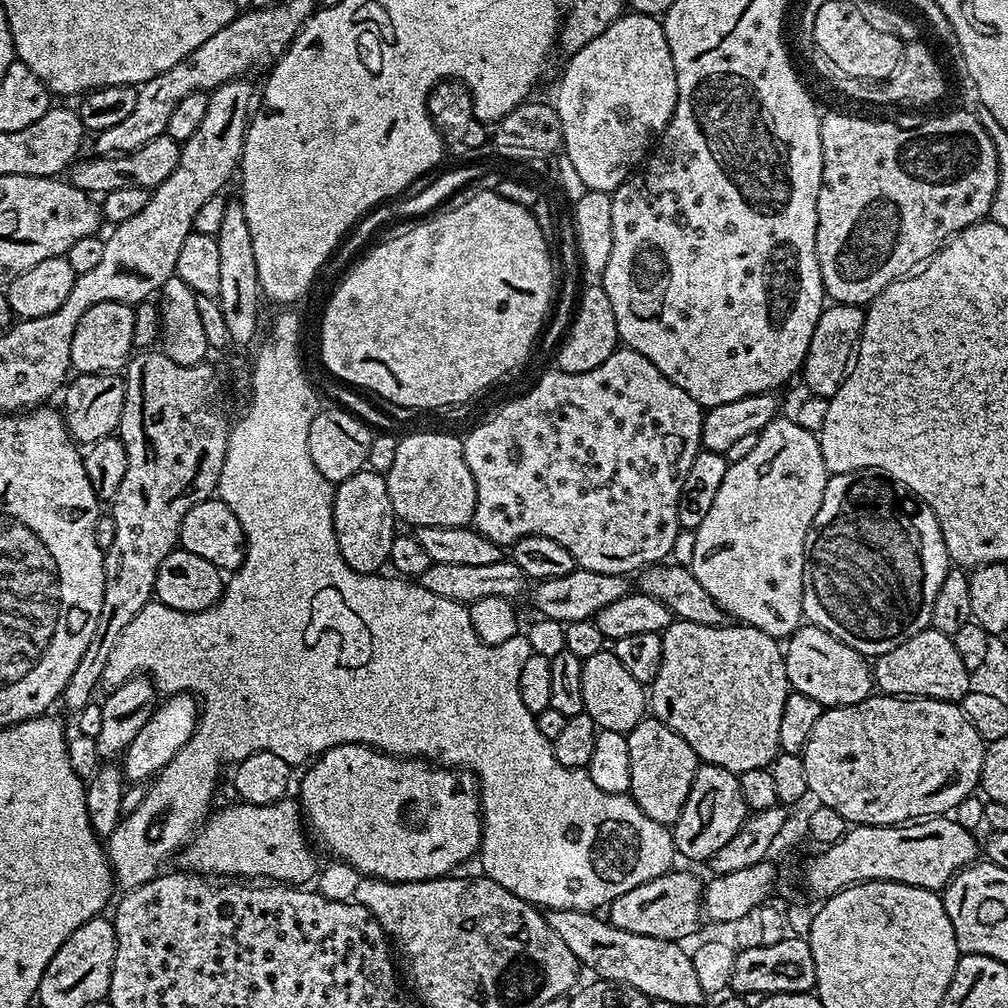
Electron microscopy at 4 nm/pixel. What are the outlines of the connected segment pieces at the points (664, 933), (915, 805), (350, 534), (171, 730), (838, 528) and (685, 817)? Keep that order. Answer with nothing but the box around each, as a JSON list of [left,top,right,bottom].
[[606,870,704,941],[802,694,985,826],[332,470,398,574],[122,692,198,782],[804,471,949,658],[671,763,749,862]]

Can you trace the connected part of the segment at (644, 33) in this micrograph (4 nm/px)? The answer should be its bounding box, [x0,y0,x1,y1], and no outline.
[554,11,676,193]

